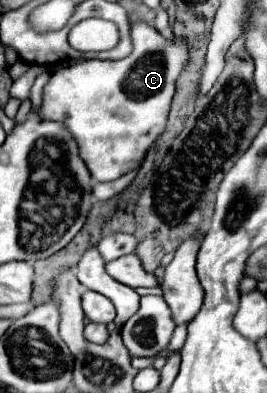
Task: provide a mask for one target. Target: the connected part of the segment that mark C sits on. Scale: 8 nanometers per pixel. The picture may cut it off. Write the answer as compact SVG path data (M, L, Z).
M129 19L133 27L133 51L119 61L79 61L51 73L45 89L41 115L51 121L61 121L69 127L79 143L79 153L95 181L115 181L137 169L157 137L165 131L167 115L175 95L175 83L189 63L189 43L185 39L167 39L153 25L141 19Z

